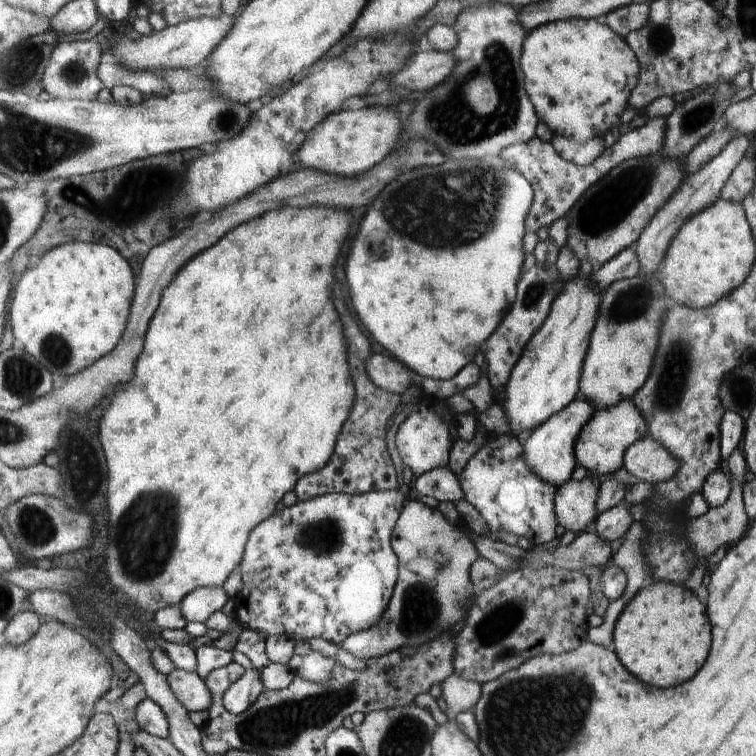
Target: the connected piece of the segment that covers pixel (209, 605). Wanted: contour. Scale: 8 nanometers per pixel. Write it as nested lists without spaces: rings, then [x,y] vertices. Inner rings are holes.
[[[201,587],[188,594],[179,604],[182,617],[191,626],[194,623],[206,623],[214,612],[220,611],[228,602],[223,588]]]

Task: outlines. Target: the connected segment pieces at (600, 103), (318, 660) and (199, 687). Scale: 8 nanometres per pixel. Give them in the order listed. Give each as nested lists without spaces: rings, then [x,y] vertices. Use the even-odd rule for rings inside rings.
[[[576,18],[551,21],[526,35],[521,68],[528,97],[540,122],[544,122],[553,135],[566,136],[576,141],[604,136],[619,124],[622,114],[628,108],[627,101],[637,84],[640,71],[634,52],[616,32],[596,19]]]
[[[311,651],[306,656],[295,655],[288,664],[289,670],[305,680],[312,682],[326,682],[332,678],[332,670],[337,666],[338,660],[326,658],[318,652]]]
[[[176,668],[167,675],[167,682],[175,700],[188,712],[202,712],[211,706],[211,695],[196,673]]]

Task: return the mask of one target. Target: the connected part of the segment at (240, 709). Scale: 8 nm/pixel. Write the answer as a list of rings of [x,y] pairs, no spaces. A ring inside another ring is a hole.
[[[254,668],[245,670],[245,674],[224,692],[222,701],[229,714],[239,716],[257,702],[258,696],[265,690],[259,672]]]

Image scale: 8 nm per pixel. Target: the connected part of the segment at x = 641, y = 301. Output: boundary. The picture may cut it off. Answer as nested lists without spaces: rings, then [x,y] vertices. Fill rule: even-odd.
[[[662,264],[658,266],[658,270],[650,278],[642,276],[642,270],[639,270],[638,274],[632,278],[610,284],[600,296],[600,310],[598,310],[598,318],[596,318],[588,352],[584,358],[577,395],[579,398],[588,400],[596,409],[612,408],[612,406],[619,404],[620,400],[631,399],[648,379],[667,313],[666,301],[668,299],[666,292],[664,292],[664,286],[660,284],[658,279],[661,268]]]

